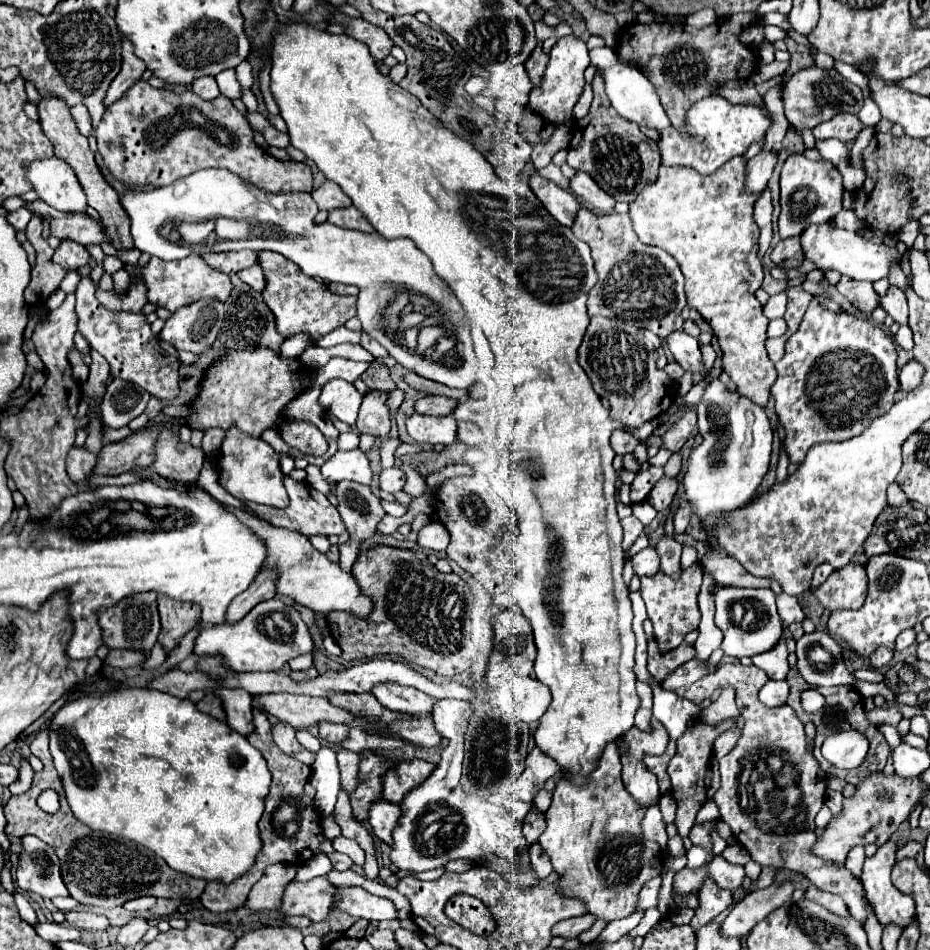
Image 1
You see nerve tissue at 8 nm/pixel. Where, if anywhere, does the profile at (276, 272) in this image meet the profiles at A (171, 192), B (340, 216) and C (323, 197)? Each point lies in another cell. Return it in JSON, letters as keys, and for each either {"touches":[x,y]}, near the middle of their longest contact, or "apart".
{"A":{"touches":[288,260]},"B":"apart","C":"apart"}

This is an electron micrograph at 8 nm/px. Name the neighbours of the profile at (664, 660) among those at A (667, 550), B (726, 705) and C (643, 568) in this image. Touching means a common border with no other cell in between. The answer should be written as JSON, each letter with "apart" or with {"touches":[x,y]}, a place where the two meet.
{"A":"apart","B":"apart","C":"apart"}

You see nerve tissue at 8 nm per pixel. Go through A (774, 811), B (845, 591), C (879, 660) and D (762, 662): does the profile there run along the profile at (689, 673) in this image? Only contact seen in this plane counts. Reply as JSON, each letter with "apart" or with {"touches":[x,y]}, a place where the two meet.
{"A":{"touches":[694,681]},"B":"apart","C":"apart","D":"apart"}

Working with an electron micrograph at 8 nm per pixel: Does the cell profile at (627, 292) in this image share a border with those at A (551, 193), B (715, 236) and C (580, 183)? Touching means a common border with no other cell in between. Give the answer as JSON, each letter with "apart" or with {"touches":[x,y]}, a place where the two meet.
{"A":{"touches":[575,216]},"B":{"touches":[665,251]},"C":{"touches":[597,210]}}

